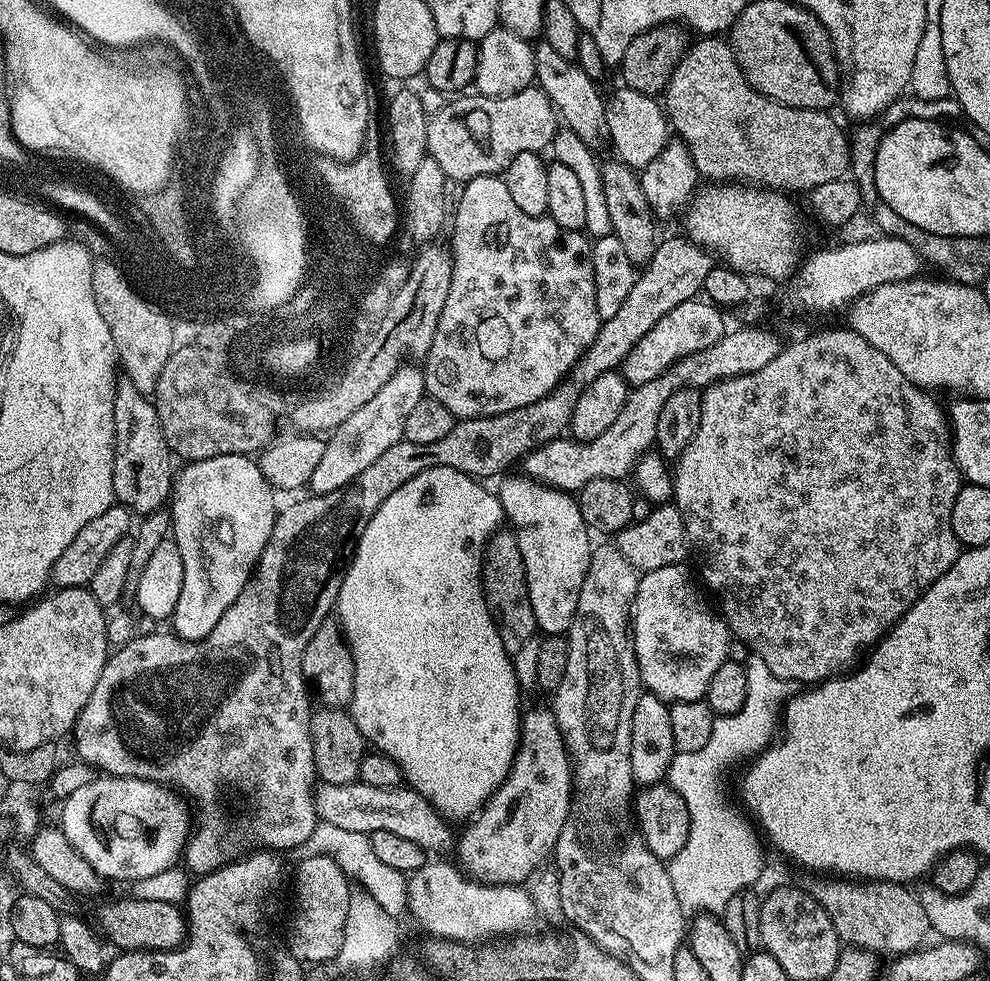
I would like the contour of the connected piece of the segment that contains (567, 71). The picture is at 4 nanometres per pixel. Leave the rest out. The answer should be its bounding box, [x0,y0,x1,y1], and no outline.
[533,42,609,150]

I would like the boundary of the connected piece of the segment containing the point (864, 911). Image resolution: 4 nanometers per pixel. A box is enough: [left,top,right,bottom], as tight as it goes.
[810,878,930,958]

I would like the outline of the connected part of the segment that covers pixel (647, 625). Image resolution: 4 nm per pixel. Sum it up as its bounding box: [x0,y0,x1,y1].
[630,564,728,705]

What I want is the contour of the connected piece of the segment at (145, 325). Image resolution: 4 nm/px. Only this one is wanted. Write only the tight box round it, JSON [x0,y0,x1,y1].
[91,259,176,394]

